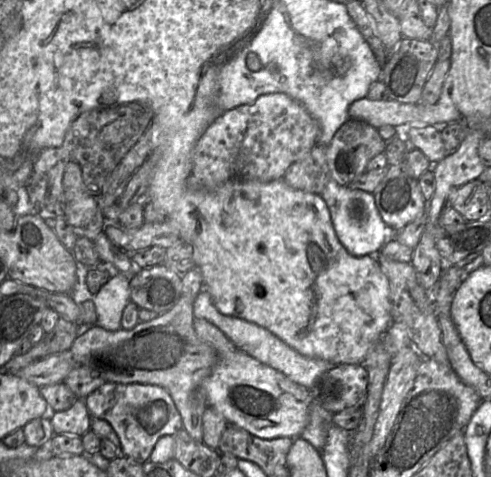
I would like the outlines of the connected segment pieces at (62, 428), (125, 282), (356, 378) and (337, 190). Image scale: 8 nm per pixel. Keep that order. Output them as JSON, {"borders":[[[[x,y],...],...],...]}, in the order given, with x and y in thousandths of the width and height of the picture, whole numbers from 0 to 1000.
{"borders":[[[[157,836],[134,860],[100,866],[112,910],[169,914],[185,897],[185,876],[171,836]]],[[[228,570],[224,585],[185,629],[198,654],[198,681],[222,694],[246,688],[246,665],[255,642],[265,633],[265,579]]],[[[688,763],[662,780],[646,805],[631,813],[635,843],[650,843],[682,868],[717,853],[739,853],[749,820],[749,776],[739,763]]],[[[674,375],[652,409],[668,432],[688,503],[715,535],[766,535],[798,495],[798,484],[772,449],[758,405],[715,396]]]]}

